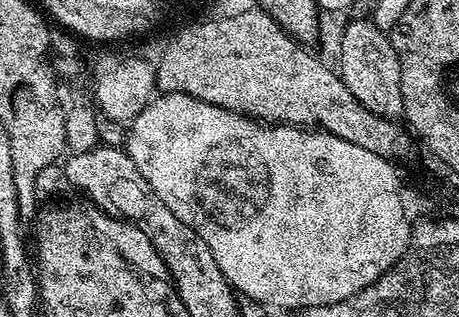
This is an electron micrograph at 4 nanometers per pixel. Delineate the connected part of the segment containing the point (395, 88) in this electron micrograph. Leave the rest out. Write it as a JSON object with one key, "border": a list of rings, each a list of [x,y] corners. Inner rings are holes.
{"border":[[[369,18],[356,19],[344,29],[340,39],[338,73],[354,97],[378,116],[401,118],[404,102],[401,99],[401,62],[391,36]]]}

